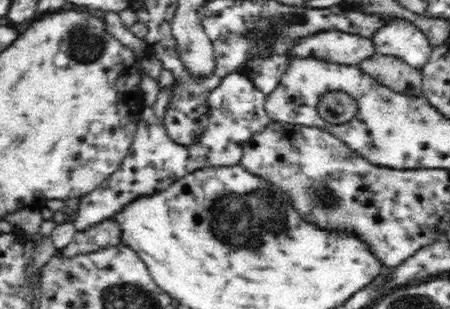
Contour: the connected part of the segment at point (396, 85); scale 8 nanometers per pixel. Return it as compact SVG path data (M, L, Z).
M373 54L358 65L366 74L372 75L380 84L410 97L423 96L421 69L410 66L398 57Z

